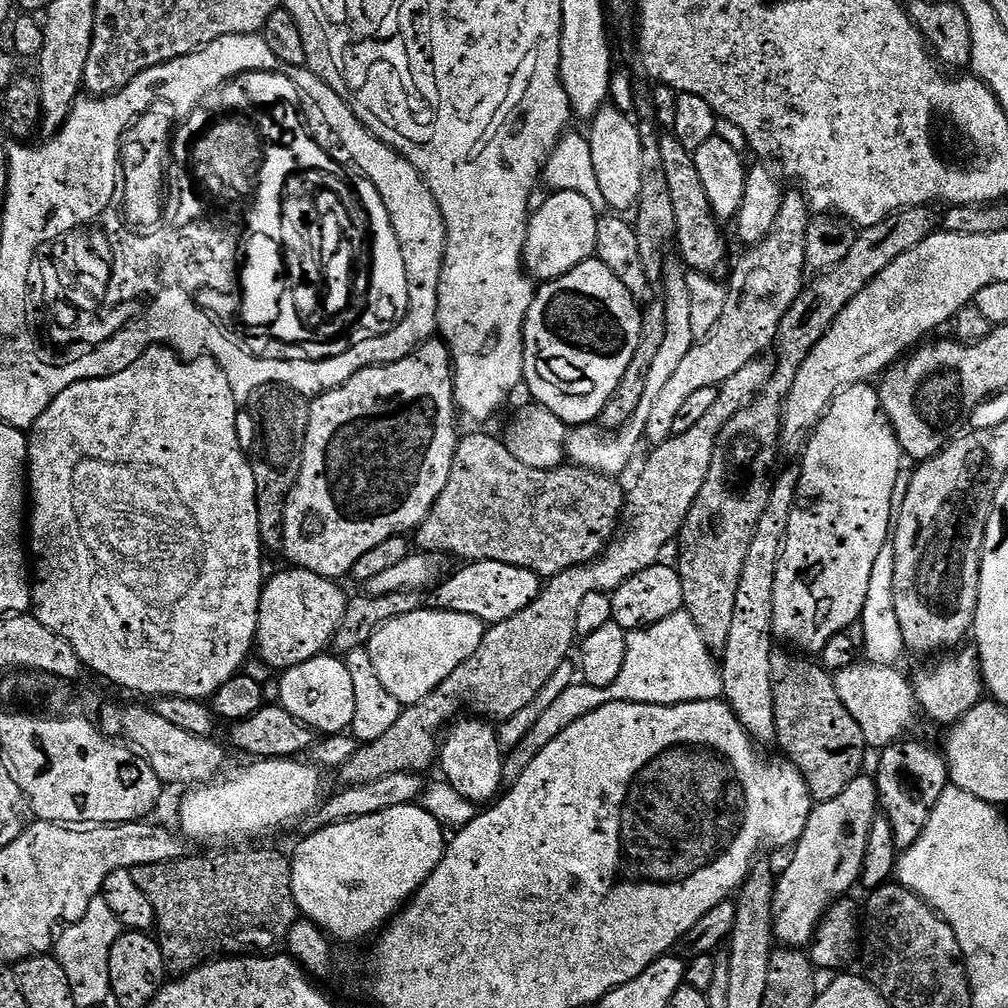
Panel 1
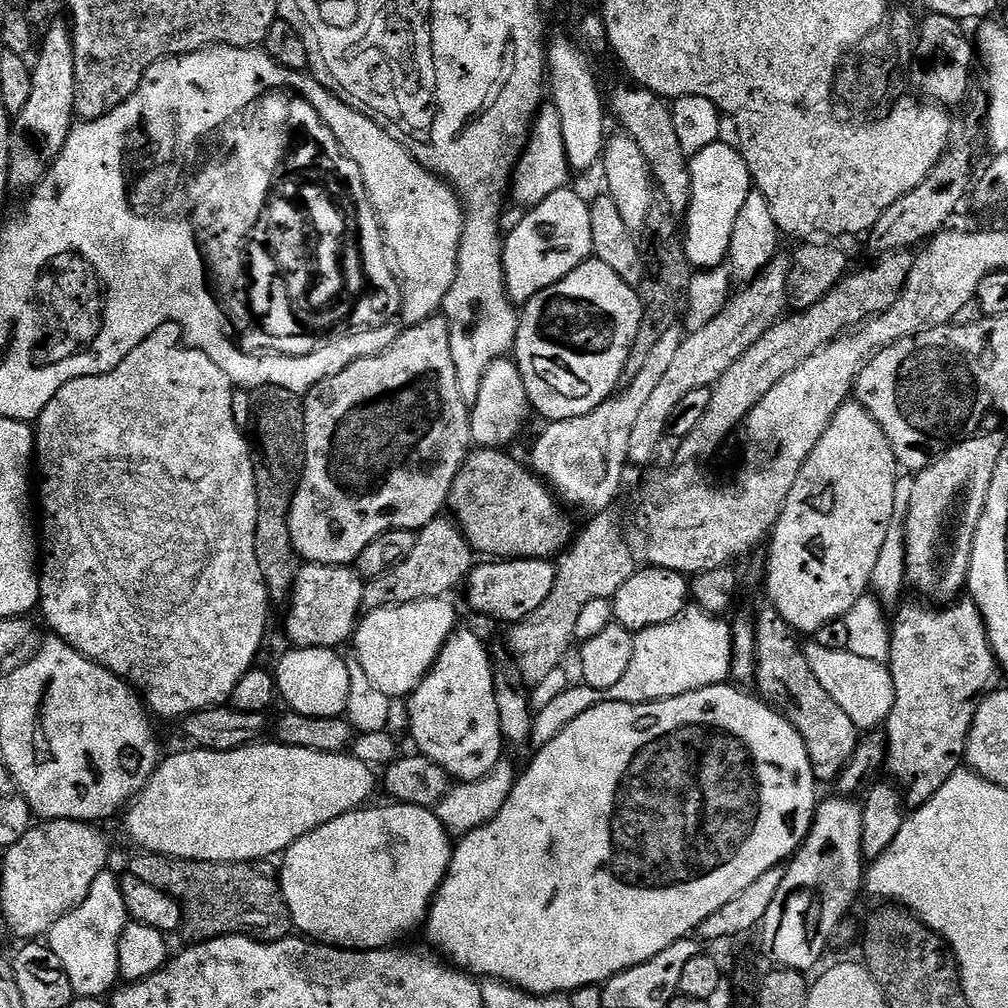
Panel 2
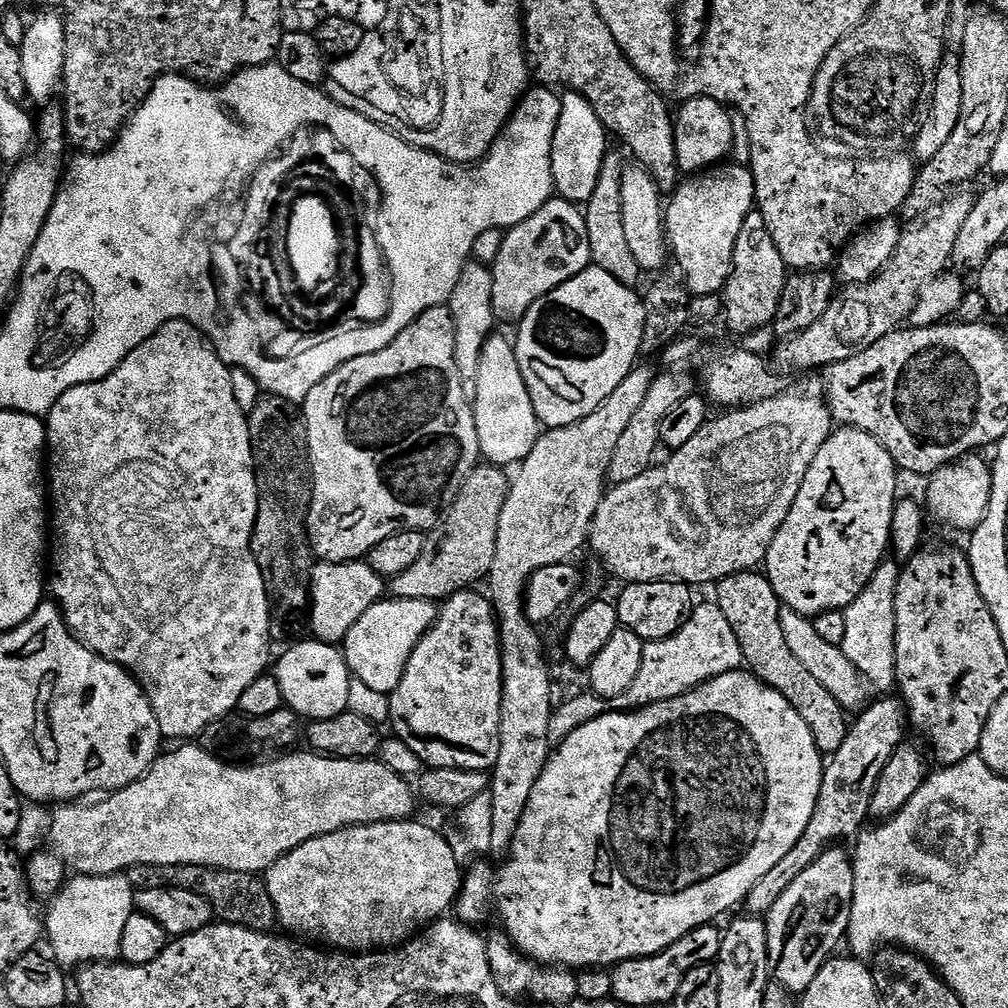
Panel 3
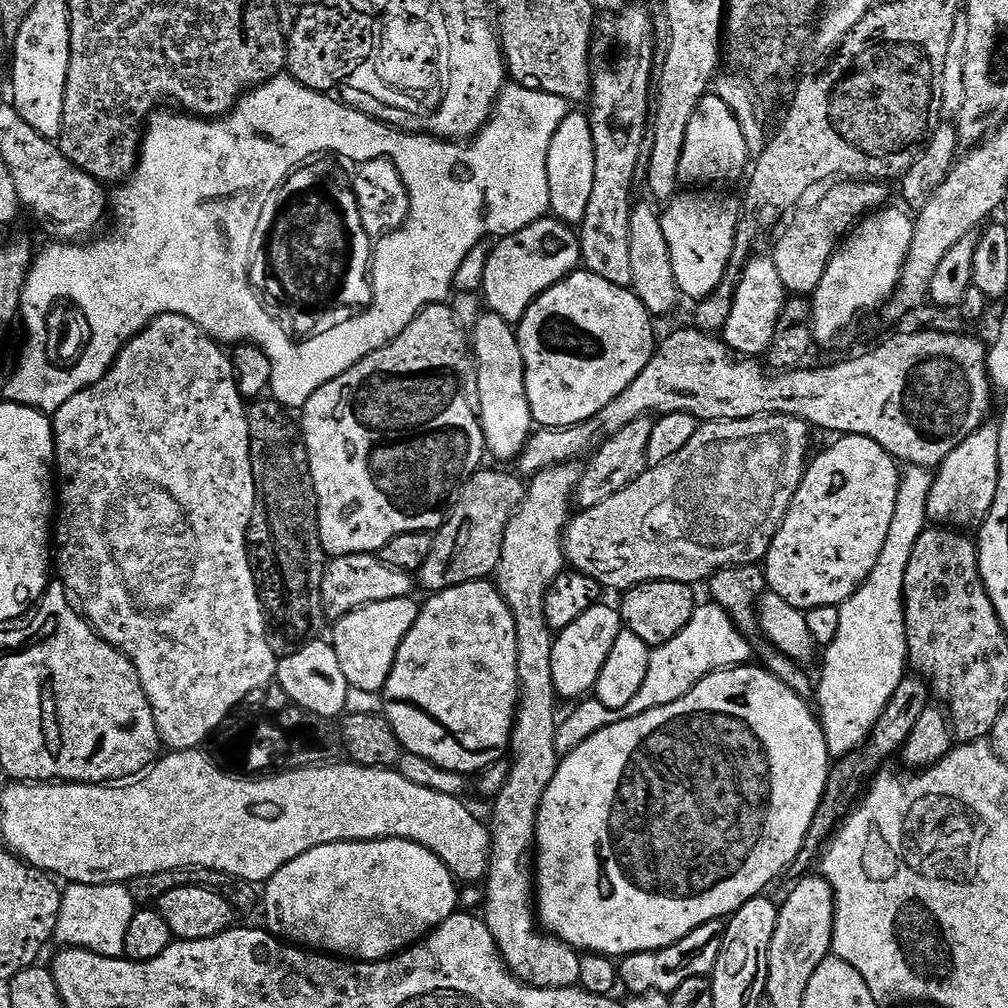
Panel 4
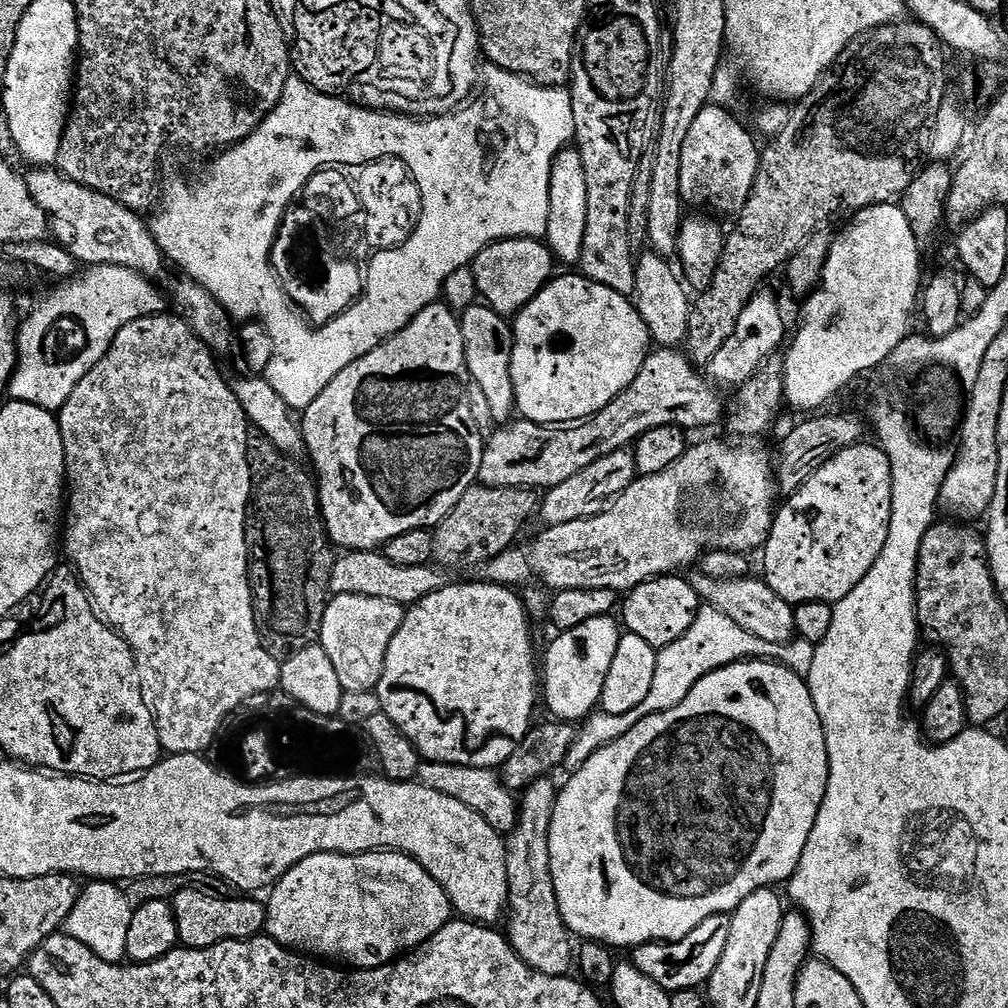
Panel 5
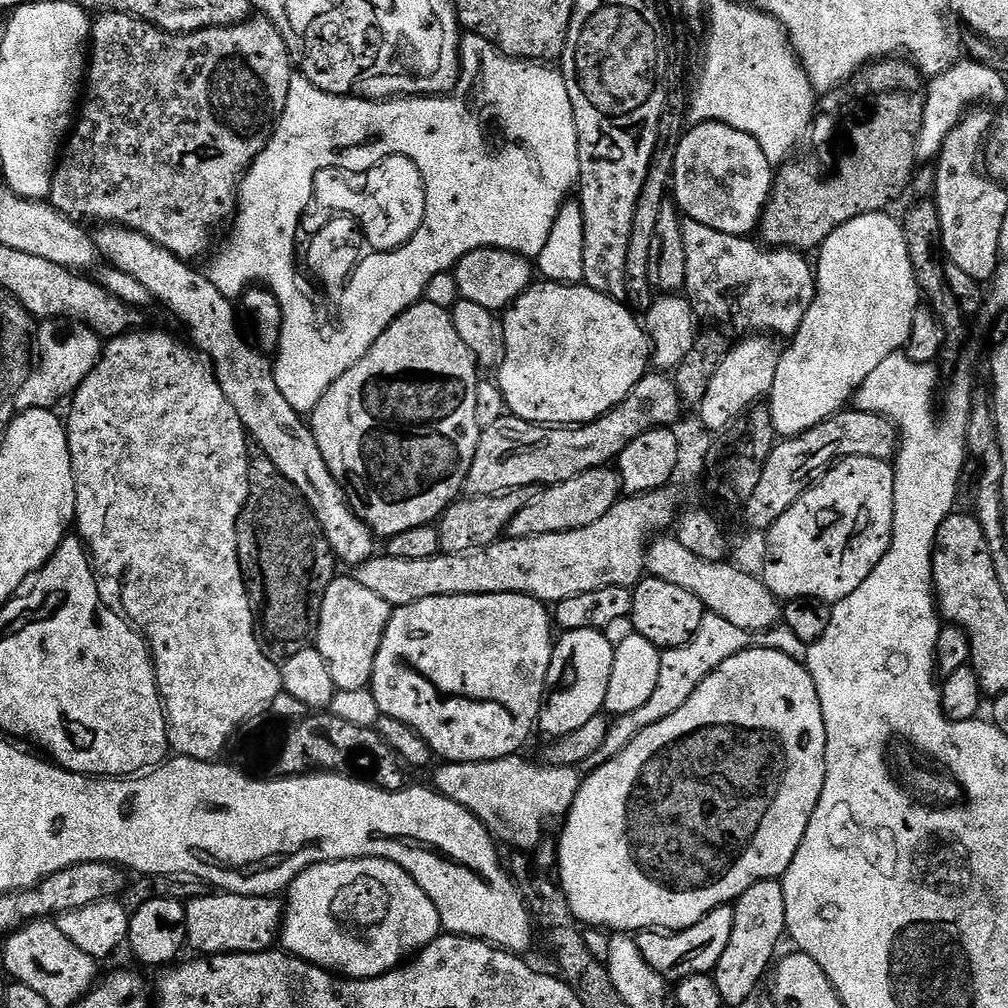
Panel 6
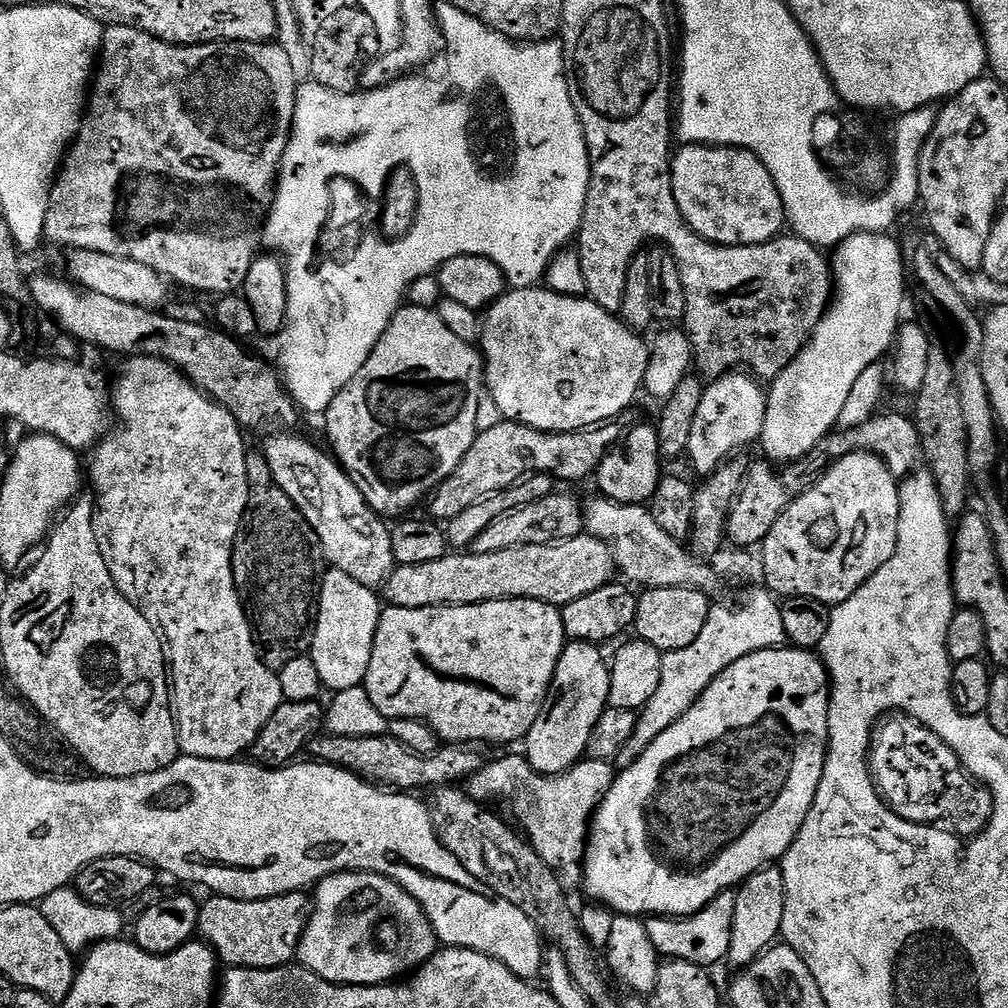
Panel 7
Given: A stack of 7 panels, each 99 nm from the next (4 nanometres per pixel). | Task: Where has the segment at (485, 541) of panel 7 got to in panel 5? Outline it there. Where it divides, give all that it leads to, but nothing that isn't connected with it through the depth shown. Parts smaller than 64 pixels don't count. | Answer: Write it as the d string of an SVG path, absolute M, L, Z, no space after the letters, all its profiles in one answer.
M631 451L606 454L606 458L598 458L598 462L590 462L586 470L578 470L574 478L547 489L538 504L539 519L544 519L543 523L551 526L562 522L574 522L587 516L596 516L599 512L604 511L605 502L615 500L636 479L638 479L636 458Z

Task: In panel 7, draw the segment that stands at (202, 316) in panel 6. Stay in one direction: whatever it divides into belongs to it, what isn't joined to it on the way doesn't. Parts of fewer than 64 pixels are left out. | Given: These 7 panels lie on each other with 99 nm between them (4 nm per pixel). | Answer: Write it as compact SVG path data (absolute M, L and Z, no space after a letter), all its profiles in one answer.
M280 430L265 442L262 455L274 474L274 482L298 506L322 542L325 561L335 571L350 574L354 582L379 589L397 567L392 549L392 534L385 517L379 516L362 498L358 486L327 451L315 448L292 430Z

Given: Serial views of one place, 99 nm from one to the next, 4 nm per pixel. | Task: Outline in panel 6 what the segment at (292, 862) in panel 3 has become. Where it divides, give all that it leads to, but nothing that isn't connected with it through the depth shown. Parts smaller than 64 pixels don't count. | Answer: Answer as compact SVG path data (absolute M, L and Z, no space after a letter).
M365 856L362 860L315 864L298 874L296 881L286 889L284 927L280 929L279 943L289 956L316 964L327 972L335 972L341 978L369 980L401 967L441 932L438 906L430 902L430 894L426 894L426 890L422 890L402 866Z

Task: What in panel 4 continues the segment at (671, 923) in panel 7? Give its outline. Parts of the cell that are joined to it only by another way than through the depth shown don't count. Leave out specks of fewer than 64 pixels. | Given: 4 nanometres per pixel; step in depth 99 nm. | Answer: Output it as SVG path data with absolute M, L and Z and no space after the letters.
M723 919L711 920L686 934L678 942L653 952L636 952L623 957L618 964L618 980L629 988L629 993L646 995L650 992L670 994L686 982L686 978L697 974L711 973L720 953L720 943L724 940L726 924Z

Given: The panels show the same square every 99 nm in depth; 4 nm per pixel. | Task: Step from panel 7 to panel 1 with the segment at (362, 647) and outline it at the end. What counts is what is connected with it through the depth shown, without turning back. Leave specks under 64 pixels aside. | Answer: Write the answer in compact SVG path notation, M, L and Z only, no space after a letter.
M421 606L415 612L404 612L400 616L390 617L385 624L377 628L366 647L382 686L386 686L388 693L399 704L411 706L429 696L451 672L458 670L458 666L462 666L462 662L466 662L466 658L474 654L474 650L478 650L478 642L482 642L485 631L484 621L474 614L447 612L435 606Z

